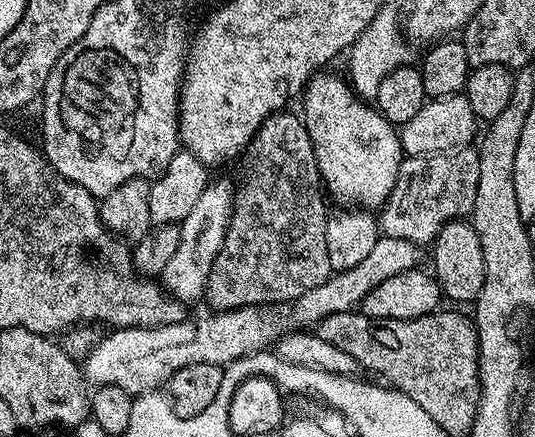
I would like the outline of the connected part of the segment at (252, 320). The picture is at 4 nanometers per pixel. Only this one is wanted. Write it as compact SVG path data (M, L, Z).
M380 236L370 249L369 256L348 271L332 273L325 284L312 288L286 304L240 306L211 312L208 318L191 318L169 326L134 326L124 330L115 328L87 354L81 369L92 387L116 386L132 396L149 394L166 387L168 380L189 364L217 364L226 366L246 354L257 354L274 347L281 336L295 330L307 330L319 325L325 316L355 310L363 297L377 288L381 280L409 272L420 265L420 247L409 240Z

